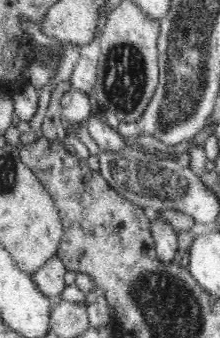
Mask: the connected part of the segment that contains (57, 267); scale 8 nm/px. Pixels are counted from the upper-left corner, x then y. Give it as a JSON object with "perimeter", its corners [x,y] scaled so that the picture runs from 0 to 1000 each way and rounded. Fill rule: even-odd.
{"perimeter":[[[245,754],[164,805],[150,805],[145,817],[155,837],[195,870],[264,891],[277,867],[295,858],[300,802],[295,778],[259,754]]]}

